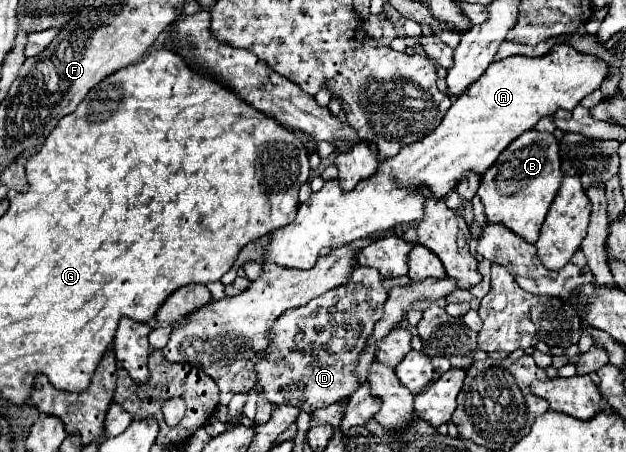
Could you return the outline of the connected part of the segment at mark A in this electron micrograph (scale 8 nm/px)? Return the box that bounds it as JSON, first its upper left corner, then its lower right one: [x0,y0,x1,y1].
[262,44,608,270]

